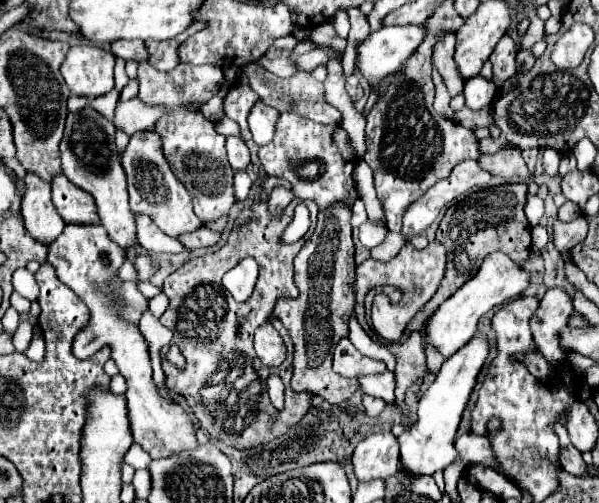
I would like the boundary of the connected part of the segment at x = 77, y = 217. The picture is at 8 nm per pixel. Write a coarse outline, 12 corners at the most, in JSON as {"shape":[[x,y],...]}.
{"shape":[[63,174],[51,182],[65,222],[97,222],[93,198]]}

